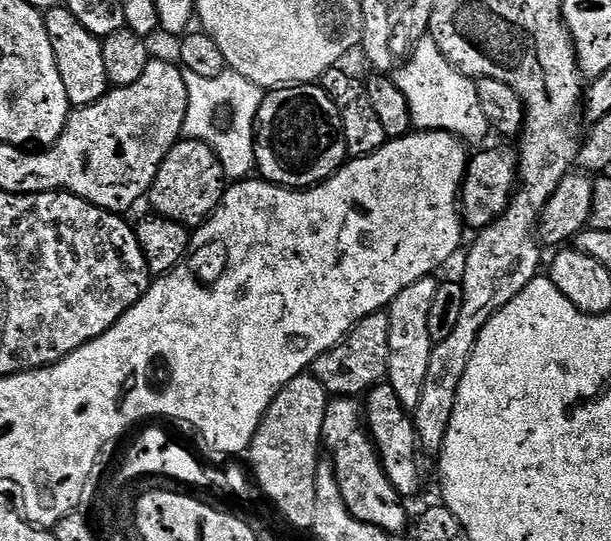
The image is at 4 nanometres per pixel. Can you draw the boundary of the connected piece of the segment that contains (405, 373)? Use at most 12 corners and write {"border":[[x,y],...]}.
{"border":[[426,276],[390,304],[387,378],[415,404],[434,342],[428,312],[439,280]]}

